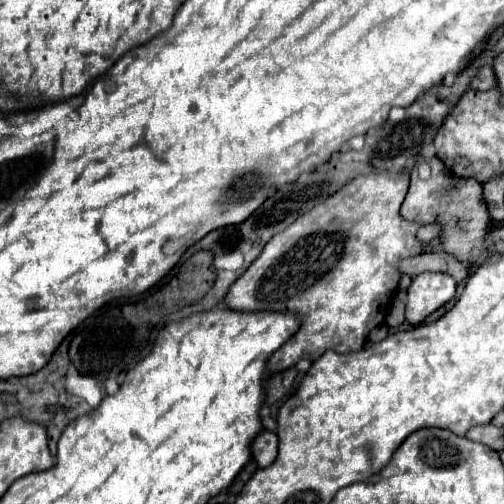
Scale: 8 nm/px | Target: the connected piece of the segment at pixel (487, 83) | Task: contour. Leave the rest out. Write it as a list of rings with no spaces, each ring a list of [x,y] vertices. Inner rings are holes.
[[[483,66],[477,76],[469,82],[471,88],[475,90],[491,90],[497,86],[497,80],[495,80],[495,74],[493,74],[493,68],[491,66]]]

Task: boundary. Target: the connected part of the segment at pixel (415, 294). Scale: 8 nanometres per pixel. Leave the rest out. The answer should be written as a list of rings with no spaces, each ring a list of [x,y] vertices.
[[[425,272],[413,278],[407,290],[405,318],[411,326],[421,324],[431,312],[441,308],[455,296],[457,282],[449,274]]]

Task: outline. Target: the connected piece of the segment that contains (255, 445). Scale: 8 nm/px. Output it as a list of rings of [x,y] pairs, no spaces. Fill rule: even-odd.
[[[259,430],[259,434],[251,442],[251,454],[259,468],[269,466],[277,458],[277,434],[269,430]]]

